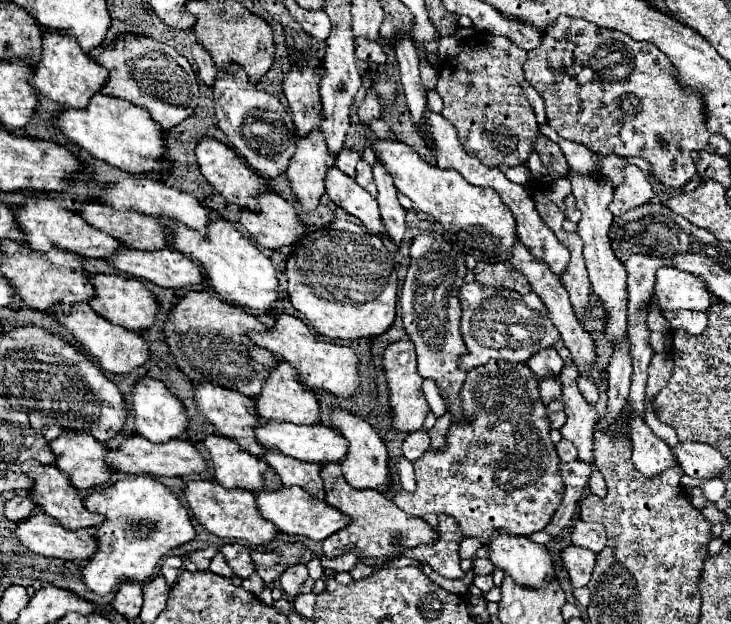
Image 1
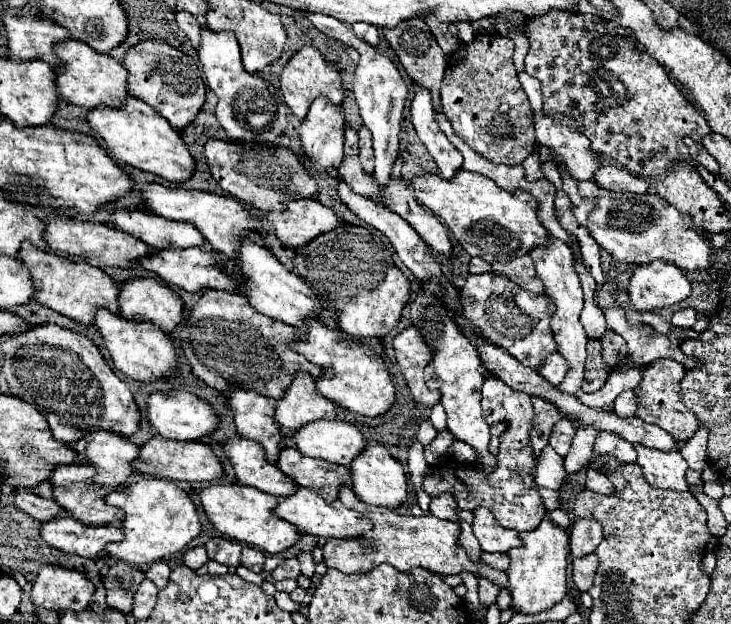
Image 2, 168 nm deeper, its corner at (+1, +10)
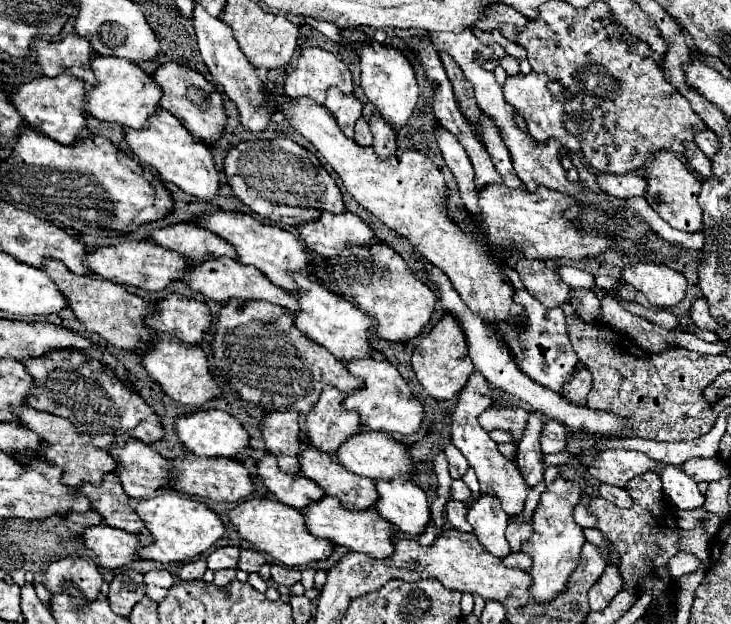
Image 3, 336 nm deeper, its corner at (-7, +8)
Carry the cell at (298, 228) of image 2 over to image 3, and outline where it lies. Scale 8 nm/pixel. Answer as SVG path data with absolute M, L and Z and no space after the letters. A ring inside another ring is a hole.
M323 212L317 222L307 222L299 228L307 248L325 256L345 256L347 246L365 246L377 242L371 226L367 226L357 214Z

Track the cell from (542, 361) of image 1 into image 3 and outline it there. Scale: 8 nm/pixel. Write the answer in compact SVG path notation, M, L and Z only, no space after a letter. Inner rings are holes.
M575 370L569 384L565 384L565 398L577 406L587 406L587 396L593 388L593 378L587 370Z

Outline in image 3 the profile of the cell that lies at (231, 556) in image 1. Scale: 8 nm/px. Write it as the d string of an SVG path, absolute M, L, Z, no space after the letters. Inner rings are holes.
M225 546L225 548L217 548L207 558L207 568L217 572L217 570L225 570L225 568L235 568L237 562L239 562L239 548Z

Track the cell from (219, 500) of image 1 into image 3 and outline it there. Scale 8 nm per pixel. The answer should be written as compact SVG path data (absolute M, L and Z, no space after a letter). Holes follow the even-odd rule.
M273 498L243 500L229 512L229 520L235 524L241 538L251 542L259 552L269 554L273 560L289 568L305 566L317 560L327 560L333 552L333 542L309 534L303 522L303 514L299 510L293 510L291 506L285 506Z

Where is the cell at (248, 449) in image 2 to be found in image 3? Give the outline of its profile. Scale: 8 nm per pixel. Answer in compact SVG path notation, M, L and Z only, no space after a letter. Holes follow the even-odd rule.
M267 454L259 464L257 464L259 478L267 486L267 490L283 504L303 510L311 502L317 502L325 496L325 492L313 484L313 480L307 480L303 476L293 476L293 474L283 474L277 458L273 454Z

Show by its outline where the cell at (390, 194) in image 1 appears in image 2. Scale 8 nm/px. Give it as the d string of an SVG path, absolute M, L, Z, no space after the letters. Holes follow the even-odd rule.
M305 12L305 16L317 30L321 30L323 34L327 34L327 36L331 36L335 40L343 40L343 44L353 46L361 54L361 60L359 60L357 70L355 70L353 92L355 92L355 100L357 100L363 124L373 134L373 152L375 152L373 178L377 178L379 186L385 186L385 182L389 182L389 176L391 176L391 164L393 164L393 160L395 160L395 156L399 152L399 124L401 124L403 106L405 106L409 88L403 82L397 66L387 56L379 54L373 46L359 40L353 34L353 30L347 28L343 22L339 22L333 16L327 16L327 14L309 14L309 12Z

